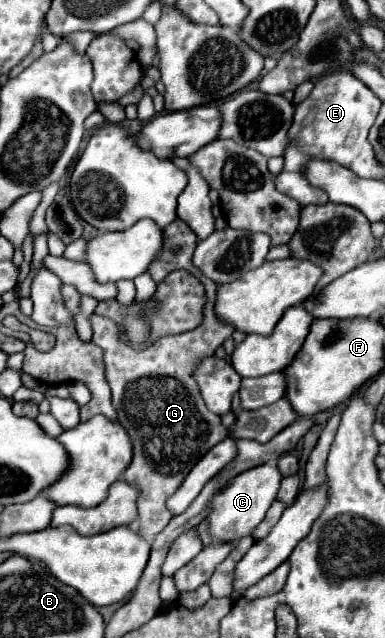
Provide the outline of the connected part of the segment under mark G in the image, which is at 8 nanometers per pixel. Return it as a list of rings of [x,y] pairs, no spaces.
[[[176,218],[164,228],[164,236],[164,252],[150,264],[148,274],[156,284],[174,270],[186,270],[196,276],[206,288],[202,324],[182,334],[162,336],[144,350],[134,350],[130,342],[120,340],[120,328],[114,320],[98,314],[90,316],[90,324],[94,328],[94,344],[104,350],[106,380],[112,388],[112,404],[118,412],[118,420],[126,426],[134,444],[134,458],[124,472],[124,480],[136,484],[142,490],[138,504],[138,530],[146,540],[152,540],[170,522],[172,514],[166,508],[166,498],[170,492],[176,492],[178,484],[192,470],[196,460],[204,456],[204,452],[228,436],[220,416],[208,412],[198,384],[192,378],[192,370],[200,360],[212,356],[216,348],[232,336],[234,330],[222,324],[214,314],[216,284],[192,264],[192,252],[198,244],[196,234],[186,222]]]

